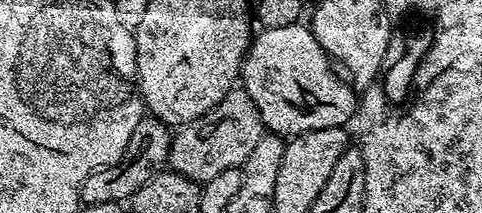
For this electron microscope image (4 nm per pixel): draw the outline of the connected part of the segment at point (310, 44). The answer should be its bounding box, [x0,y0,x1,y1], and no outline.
[242,21,358,137]

